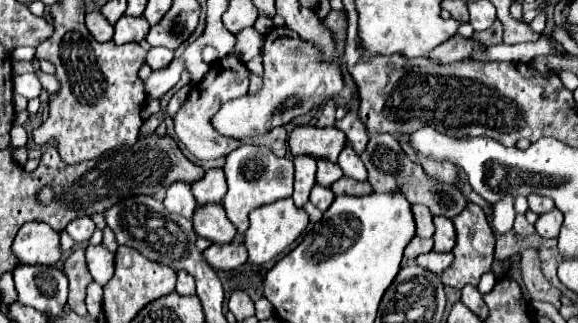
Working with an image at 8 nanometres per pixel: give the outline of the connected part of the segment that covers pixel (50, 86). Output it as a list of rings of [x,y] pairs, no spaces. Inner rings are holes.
[[[34,60],[32,64],[34,64],[34,68],[36,68],[36,74],[38,74],[40,82],[42,82],[42,88],[44,88],[44,90],[48,92],[48,96],[52,98],[52,96],[58,92],[58,78],[56,78],[56,76],[50,76],[50,74],[44,74],[44,72],[40,72],[38,60]]]

